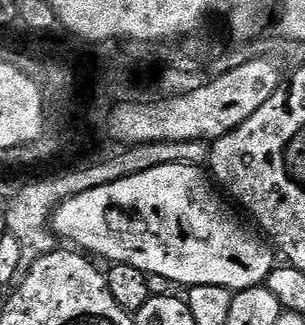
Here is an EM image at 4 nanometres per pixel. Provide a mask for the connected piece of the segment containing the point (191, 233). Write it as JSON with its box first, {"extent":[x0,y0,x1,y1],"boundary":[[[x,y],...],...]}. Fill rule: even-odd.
{"extent":[50,164,274,293],"boundary":[[[195,164],[158,166],[60,201],[50,217],[50,227],[61,241],[69,240],[72,243],[69,245],[93,257],[112,264],[129,264],[150,275],[161,275],[176,286],[222,286],[231,288],[233,293],[261,287],[274,267],[273,249],[255,231],[240,228],[235,214],[208,189],[208,184],[205,169]]]}

